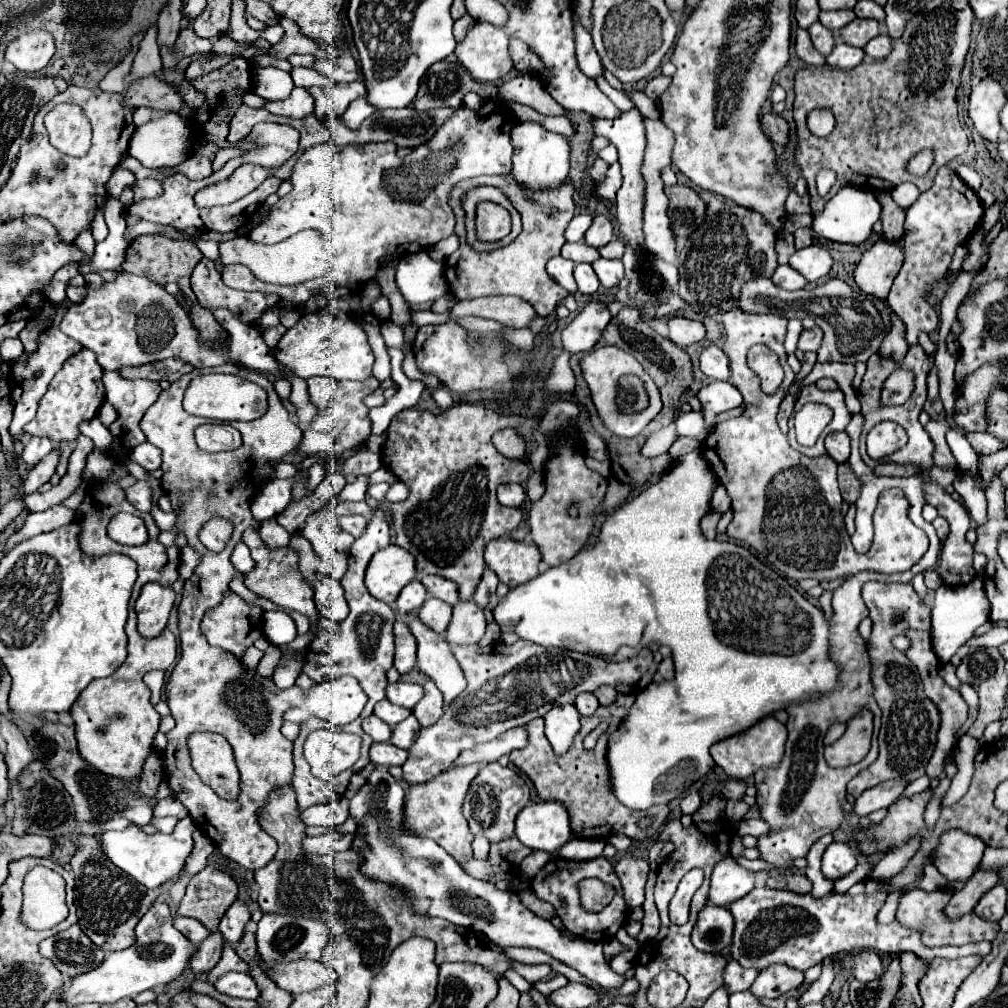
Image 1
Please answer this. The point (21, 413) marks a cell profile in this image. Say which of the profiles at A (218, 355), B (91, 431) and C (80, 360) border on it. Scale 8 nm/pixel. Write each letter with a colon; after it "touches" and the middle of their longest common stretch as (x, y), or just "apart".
A: touches (71, 337)
B: apart
C: touches (47, 389)

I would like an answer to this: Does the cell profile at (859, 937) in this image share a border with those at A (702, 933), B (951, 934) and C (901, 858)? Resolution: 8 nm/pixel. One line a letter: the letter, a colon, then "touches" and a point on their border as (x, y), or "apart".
A: touches (733, 925)
B: touches (915, 928)
C: touches (877, 879)

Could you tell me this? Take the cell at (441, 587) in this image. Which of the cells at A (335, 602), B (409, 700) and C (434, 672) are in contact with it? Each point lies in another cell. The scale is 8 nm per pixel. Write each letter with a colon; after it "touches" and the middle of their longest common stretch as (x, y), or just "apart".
A: apart
B: apart
C: apart

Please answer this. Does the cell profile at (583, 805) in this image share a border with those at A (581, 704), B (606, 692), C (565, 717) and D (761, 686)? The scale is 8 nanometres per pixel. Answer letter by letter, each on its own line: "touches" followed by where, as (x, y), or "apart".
A: touches (591, 713)
B: touches (609, 703)
C: touches (550, 742)
D: touches (619, 799)

